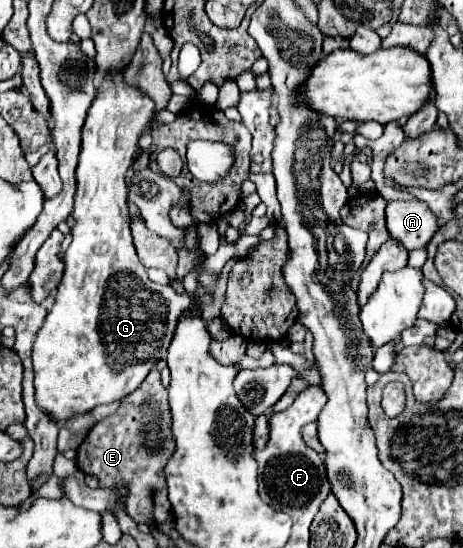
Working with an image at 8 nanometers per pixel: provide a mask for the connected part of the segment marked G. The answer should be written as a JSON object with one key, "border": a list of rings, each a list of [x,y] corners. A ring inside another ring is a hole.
{"border":[[[125,69],[123,73],[105,73],[99,87],[97,87],[97,97],[95,101],[91,103],[89,107],[89,113],[87,113],[87,119],[85,119],[85,125],[83,125],[83,143],[81,143],[81,155],[79,155],[79,165],[77,165],[77,193],[75,193],[75,209],[73,209],[73,219],[75,219],[75,225],[73,225],[73,241],[69,245],[69,249],[65,251],[63,255],[63,261],[65,261],[65,275],[59,283],[59,289],[57,289],[57,295],[55,295],[55,305],[53,309],[47,313],[45,321],[43,321],[43,327],[39,329],[37,333],[37,339],[35,339],[35,345],[33,345],[33,369],[35,369],[35,399],[37,399],[37,405],[49,413],[53,419],[57,421],[65,421],[69,419],[71,415],[75,413],[87,413],[91,411],[93,407],[97,405],[103,405],[103,403],[113,403],[117,399],[123,399],[125,395],[133,393],[141,383],[143,379],[149,375],[149,371],[163,359],[167,357],[167,349],[171,345],[171,337],[175,335],[175,325],[179,323],[179,317],[183,313],[183,309],[187,309],[191,305],[191,299],[183,293],[175,293],[171,285],[155,285],[149,281],[147,277],[147,267],[139,261],[137,253],[135,253],[135,247],[133,247],[133,241],[131,241],[131,229],[129,229],[129,209],[127,209],[127,185],[125,185],[125,173],[127,169],[131,167],[131,161],[133,157],[137,155],[139,151],[139,141],[141,141],[141,135],[151,127],[151,121],[153,121],[153,111],[155,111],[155,103],[143,93],[139,91],[137,87],[131,87],[127,85],[125,81]]]}

